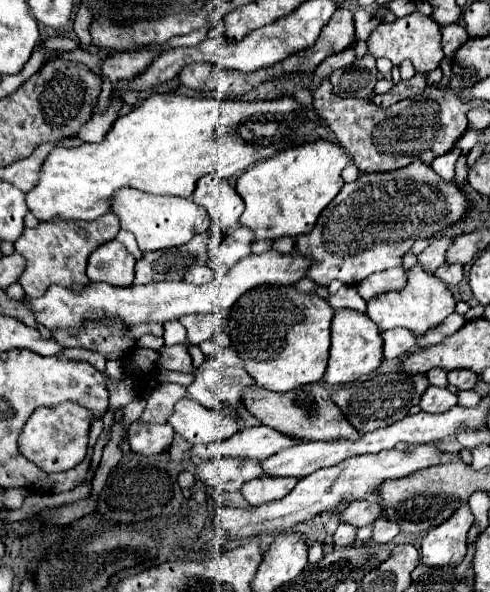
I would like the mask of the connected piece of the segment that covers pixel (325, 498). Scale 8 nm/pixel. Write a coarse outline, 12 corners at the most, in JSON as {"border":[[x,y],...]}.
{"border":[[433,443],[349,457],[249,511],[219,505],[219,535],[289,529],[439,465]]}

